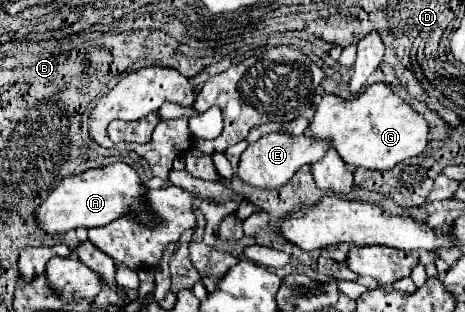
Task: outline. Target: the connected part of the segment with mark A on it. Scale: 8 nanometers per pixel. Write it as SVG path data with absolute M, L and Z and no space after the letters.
M113 163L101 169L89 169L85 173L65 177L45 203L35 211L37 223L49 235L61 235L75 227L103 227L123 215L133 217L137 223L155 227L159 221L151 207L145 203L149 189L141 183L137 171L127 163Z

